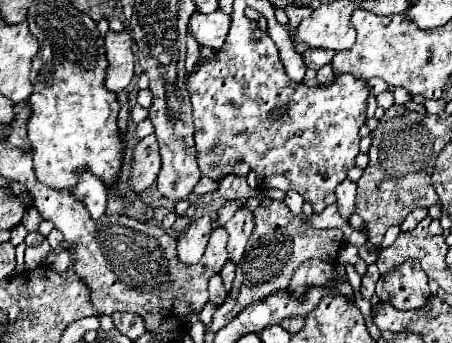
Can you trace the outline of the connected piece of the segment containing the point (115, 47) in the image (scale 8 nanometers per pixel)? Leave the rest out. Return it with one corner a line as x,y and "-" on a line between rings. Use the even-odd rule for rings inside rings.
107,32
105,36
105,50
107,50
107,78
105,86
109,92
121,92
133,78
133,50
131,50
131,36
129,32

